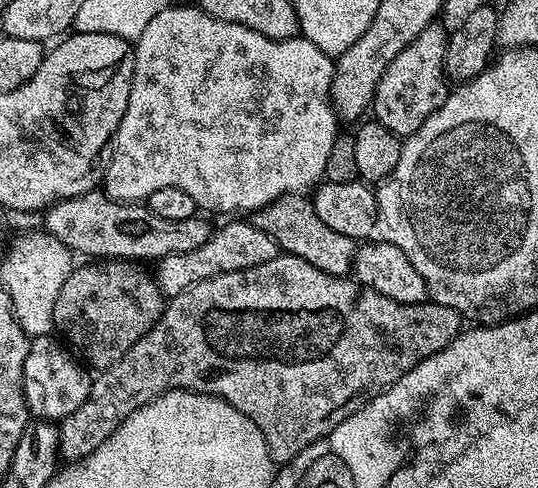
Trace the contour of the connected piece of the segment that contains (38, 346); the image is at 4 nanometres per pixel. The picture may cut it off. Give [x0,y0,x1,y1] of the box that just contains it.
[22,336,91,420]

